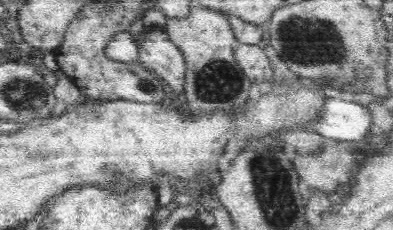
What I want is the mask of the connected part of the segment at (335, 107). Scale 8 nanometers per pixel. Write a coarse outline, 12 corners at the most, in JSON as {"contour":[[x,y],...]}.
{"contour":[[351,98],[328,99],[309,128],[351,144],[373,127],[367,107]]}

